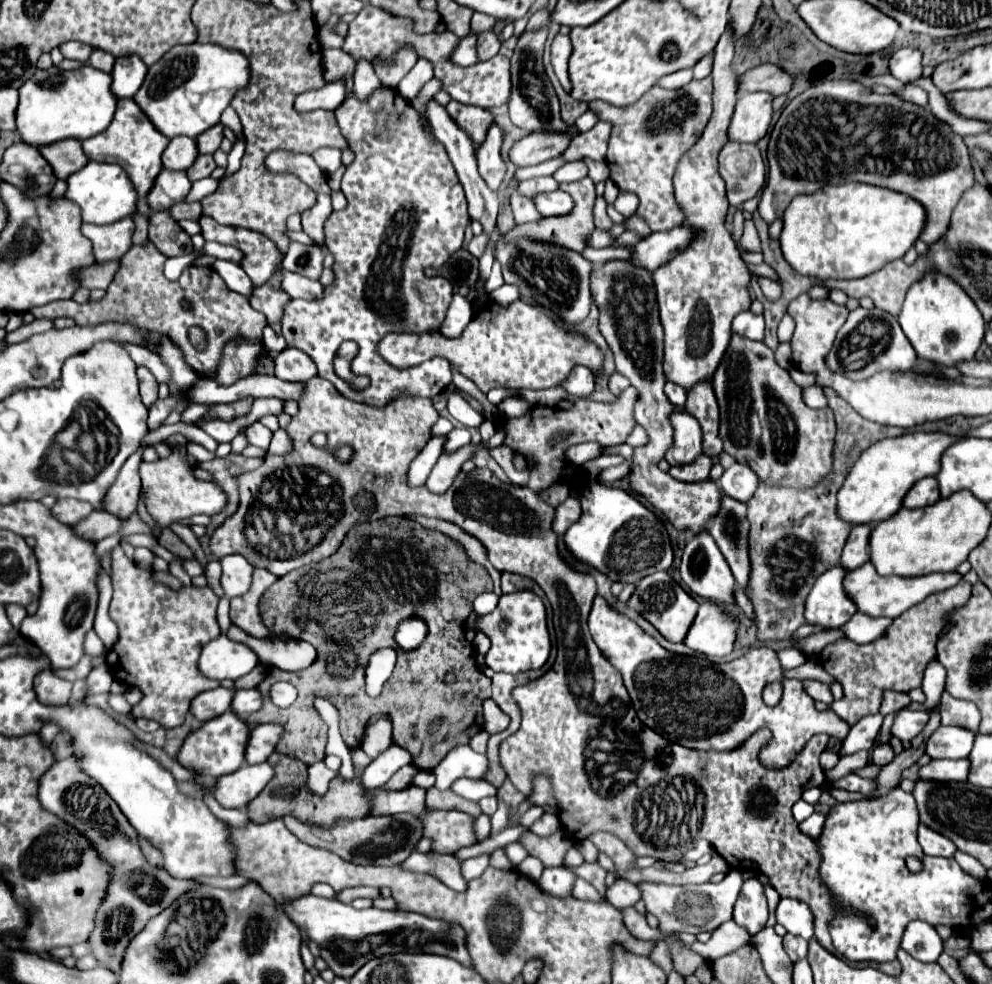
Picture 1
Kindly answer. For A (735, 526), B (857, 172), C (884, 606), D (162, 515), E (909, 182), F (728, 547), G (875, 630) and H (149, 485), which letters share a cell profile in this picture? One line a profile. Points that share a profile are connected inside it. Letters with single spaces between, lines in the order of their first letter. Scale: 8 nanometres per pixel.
A F
B E
C
D H
G

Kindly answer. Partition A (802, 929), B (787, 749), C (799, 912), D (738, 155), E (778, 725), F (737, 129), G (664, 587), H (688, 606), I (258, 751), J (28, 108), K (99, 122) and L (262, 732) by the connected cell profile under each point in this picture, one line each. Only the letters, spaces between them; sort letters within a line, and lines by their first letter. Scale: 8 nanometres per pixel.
A C
B E
D
F
G H
I L
J K

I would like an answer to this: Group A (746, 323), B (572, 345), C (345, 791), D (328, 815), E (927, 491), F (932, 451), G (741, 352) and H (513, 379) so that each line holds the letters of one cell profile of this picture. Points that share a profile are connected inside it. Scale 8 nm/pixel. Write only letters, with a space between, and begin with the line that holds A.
A
B H
C D
E
F
G

